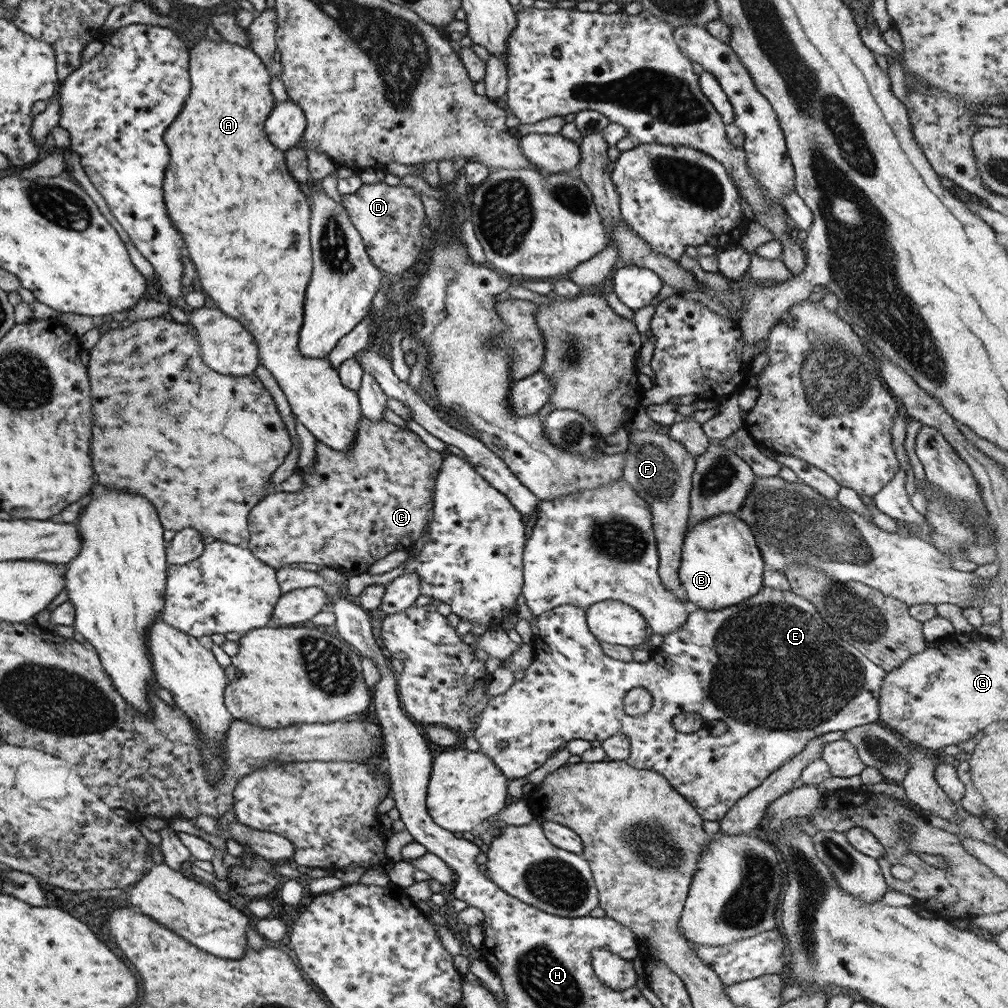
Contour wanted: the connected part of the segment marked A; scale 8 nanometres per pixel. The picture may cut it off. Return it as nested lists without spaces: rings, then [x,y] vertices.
[[[207,37],[199,39],[188,50],[187,70],[190,80],[189,94],[187,94],[187,98],[183,101],[183,107],[181,107],[179,115],[176,116],[175,120],[171,122],[171,125],[163,134],[163,143],[167,145],[169,151],[169,163],[163,172],[162,197],[171,225],[175,226],[175,229],[179,231],[186,250],[185,255],[194,266],[195,287],[203,290],[216,303],[217,308],[224,315],[238,320],[240,326],[251,334],[256,343],[260,366],[267,369],[276,380],[296,421],[305,426],[315,439],[329,448],[341,452],[349,451],[354,441],[359,417],[362,415],[356,392],[345,388],[340,383],[337,372],[331,368],[327,357],[307,358],[299,354],[298,332],[302,325],[304,292],[312,271],[308,219],[310,205],[307,203],[303,193],[301,193],[303,186],[299,186],[298,182],[295,182],[295,179],[289,176],[285,162],[283,162],[284,154],[281,154],[279,150],[275,150],[275,146],[267,140],[267,136],[263,132],[267,115],[273,109],[275,102],[269,90],[270,76],[268,70],[262,63],[262,60],[254,53],[253,49],[245,49],[231,43],[229,40],[221,40],[219,42],[210,41]]]

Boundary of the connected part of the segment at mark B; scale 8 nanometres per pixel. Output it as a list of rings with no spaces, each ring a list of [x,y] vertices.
[[[719,513],[712,516],[711,519],[695,523],[684,534],[678,566],[678,580],[685,601],[697,606],[697,610],[713,612],[713,610],[729,608],[729,606],[735,606],[735,604],[739,604],[743,600],[749,600],[763,587],[762,573],[764,569],[765,564],[757,548],[754,536],[748,529],[747,524],[737,514]]]

